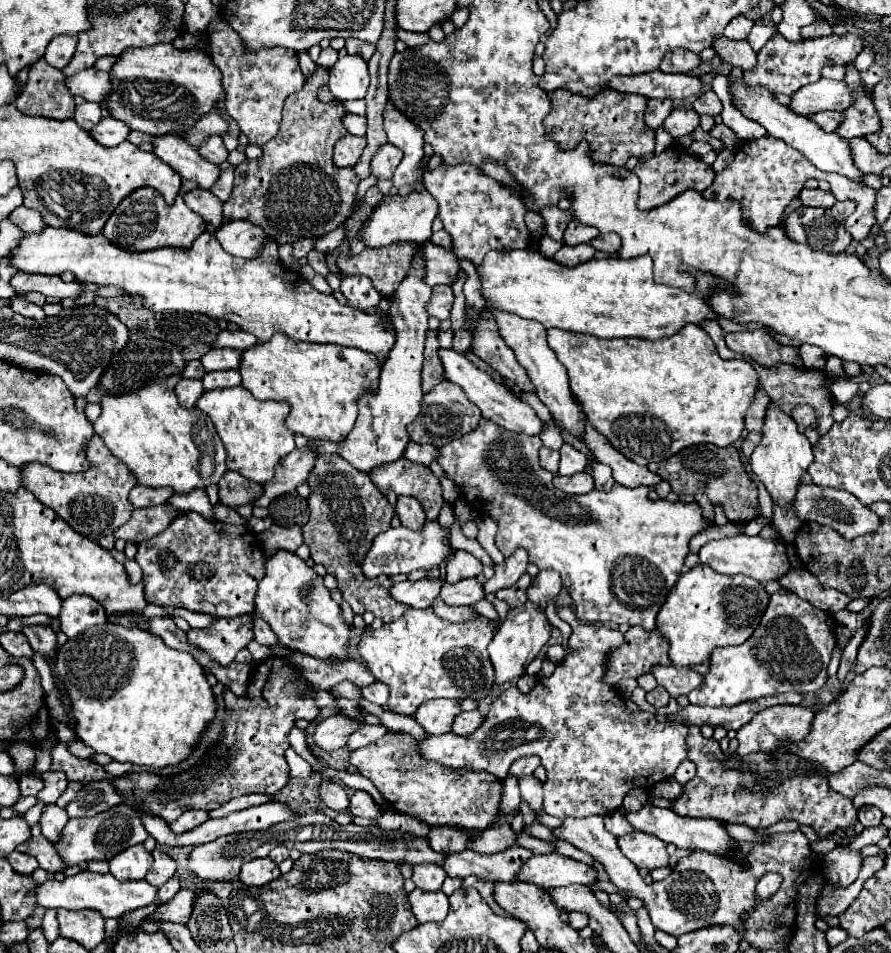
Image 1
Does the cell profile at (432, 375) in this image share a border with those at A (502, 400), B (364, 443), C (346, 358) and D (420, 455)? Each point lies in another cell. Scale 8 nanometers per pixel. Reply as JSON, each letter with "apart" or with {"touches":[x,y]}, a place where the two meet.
{"A":{"touches":[441,363]},"B":{"touches":[423,362]},"C":"apart","D":"apart"}

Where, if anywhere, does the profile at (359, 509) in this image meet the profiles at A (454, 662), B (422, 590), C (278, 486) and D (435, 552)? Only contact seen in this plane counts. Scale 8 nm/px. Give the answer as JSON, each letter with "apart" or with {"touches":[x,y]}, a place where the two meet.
{"A":{"touches":[398,618]},"B":{"touches":[395,599]},"C":{"touches":[312,467]},"D":{"touches":[365,556]}}

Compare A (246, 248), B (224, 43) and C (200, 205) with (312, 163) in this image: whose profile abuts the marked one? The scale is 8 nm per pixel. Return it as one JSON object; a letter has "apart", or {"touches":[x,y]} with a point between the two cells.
{"A":{"touches":[253,223]},"B":{"touches":[281,113]},"C":{"touches":[222,209]}}

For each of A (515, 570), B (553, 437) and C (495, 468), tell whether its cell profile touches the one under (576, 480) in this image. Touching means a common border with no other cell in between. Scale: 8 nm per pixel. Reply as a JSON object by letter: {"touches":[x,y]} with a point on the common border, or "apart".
{"A":"apart","B":"apart","C":{"touches":[565,491]}}

